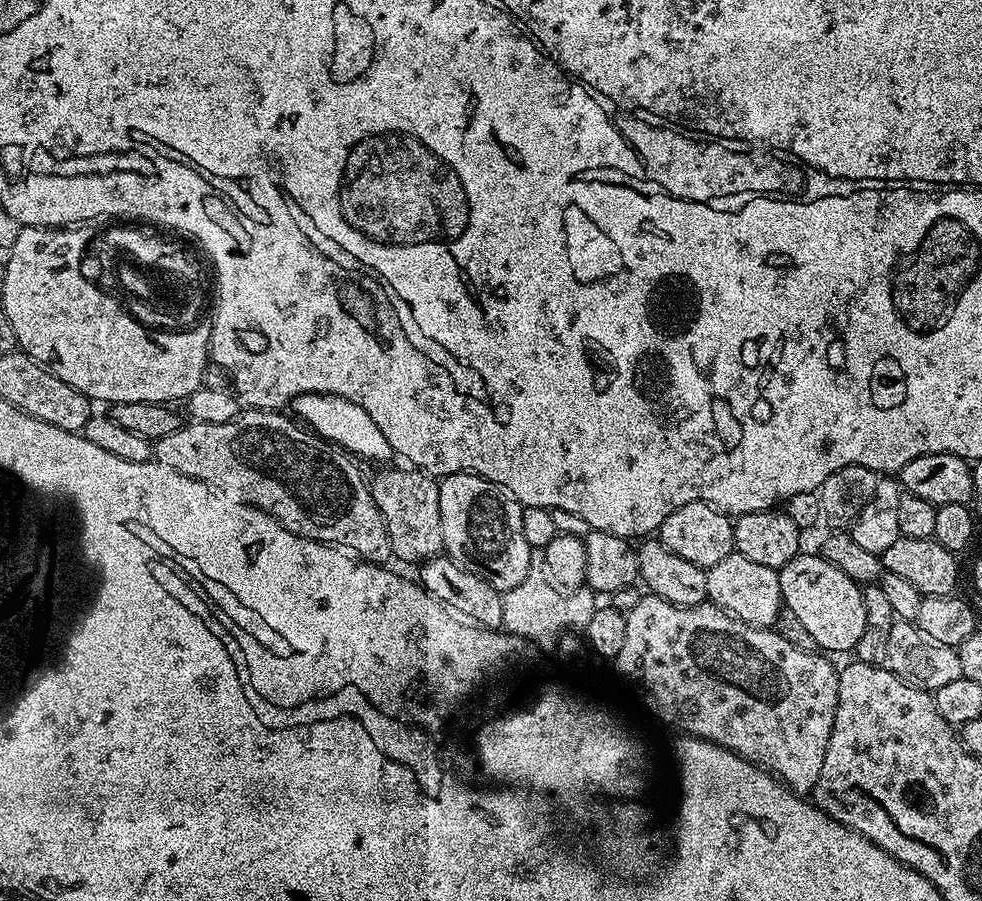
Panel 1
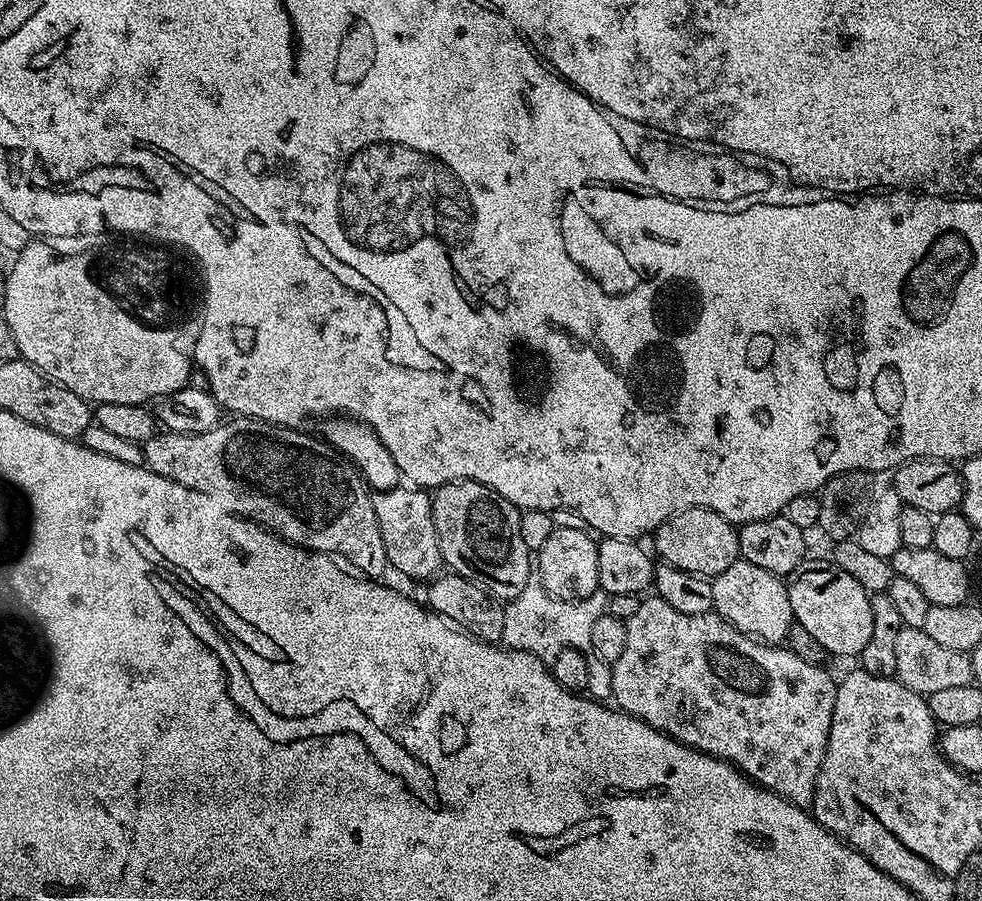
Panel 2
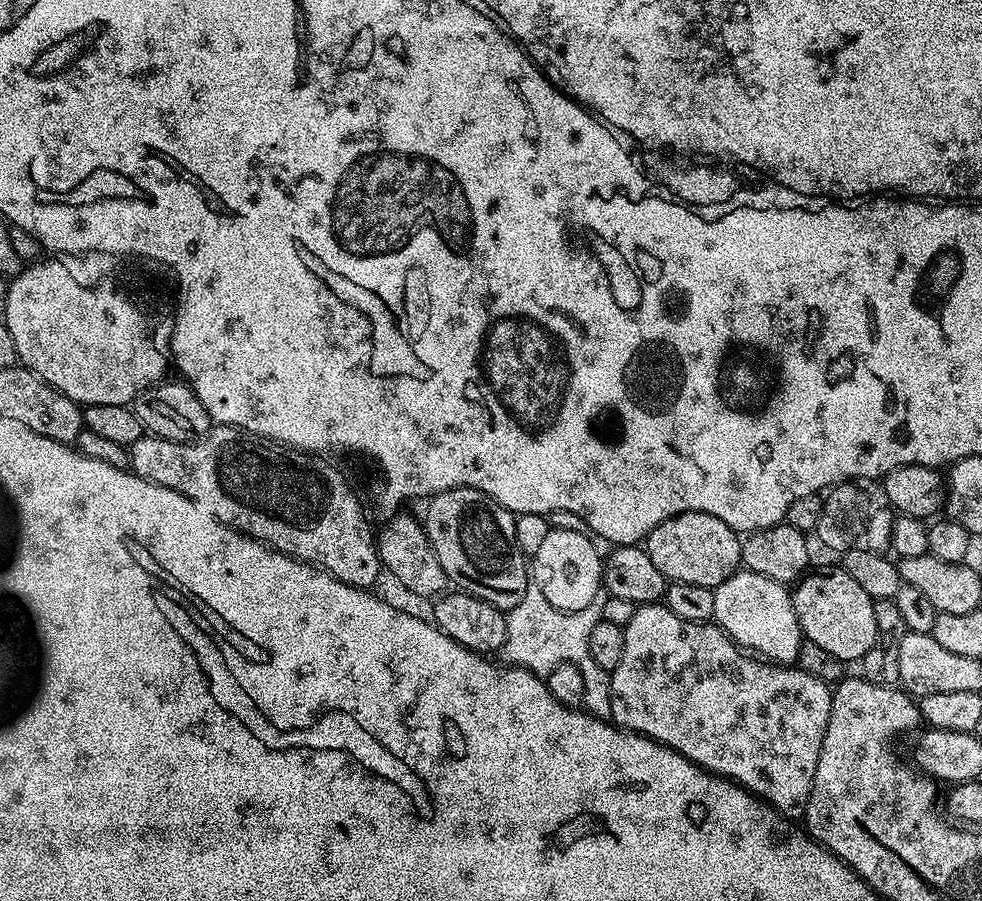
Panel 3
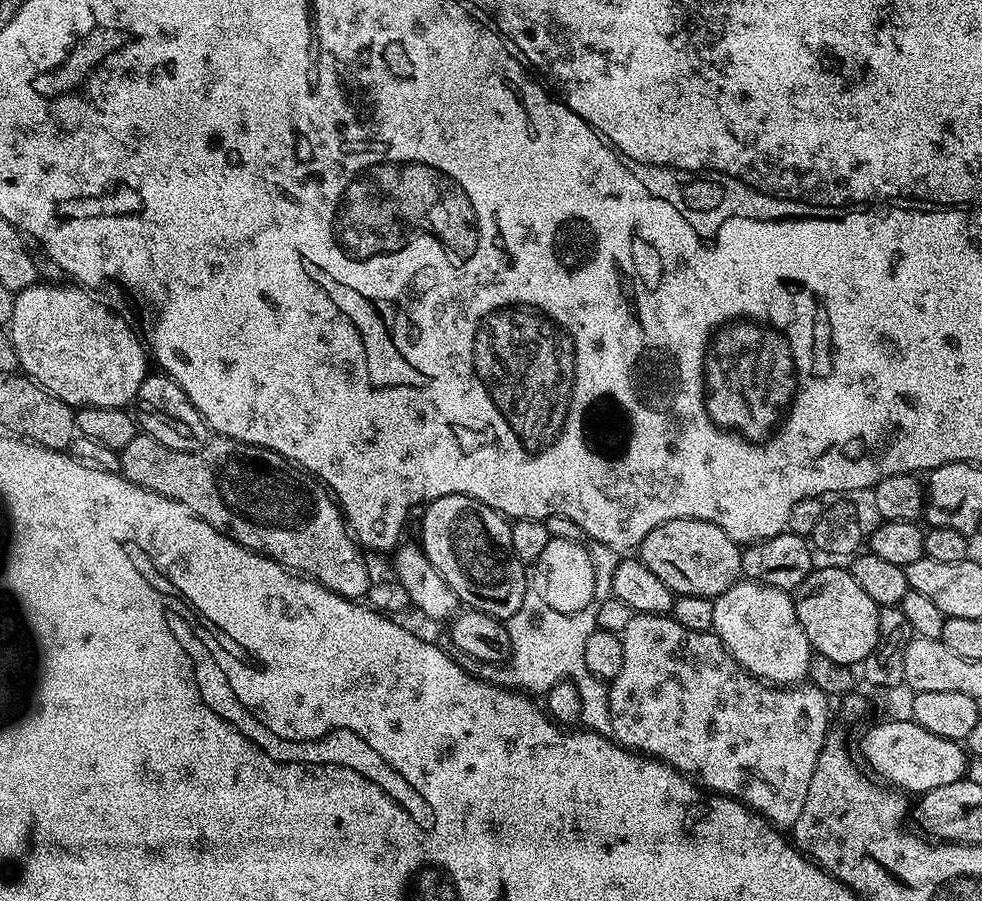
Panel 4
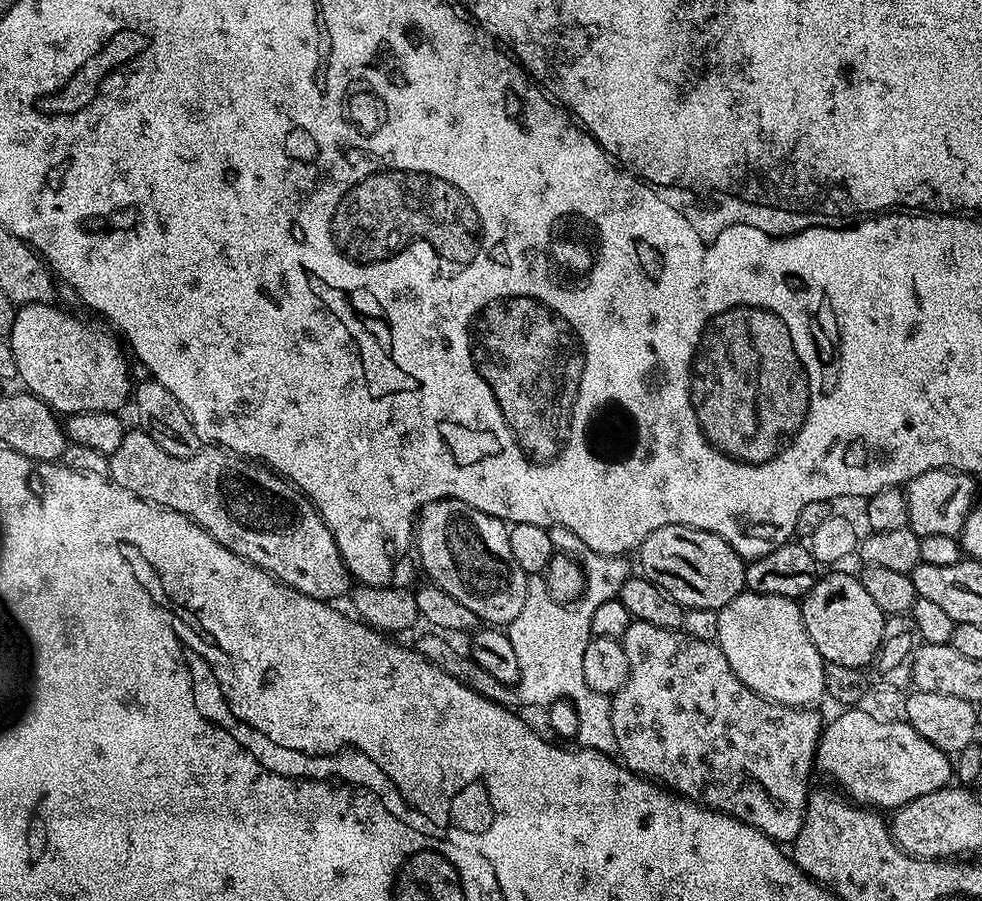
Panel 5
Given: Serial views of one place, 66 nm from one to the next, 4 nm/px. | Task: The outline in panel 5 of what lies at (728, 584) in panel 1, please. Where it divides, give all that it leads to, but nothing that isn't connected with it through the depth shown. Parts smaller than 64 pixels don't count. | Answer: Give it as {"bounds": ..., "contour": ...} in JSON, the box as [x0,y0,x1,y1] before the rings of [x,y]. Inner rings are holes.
{"bounds":[715,590,826,708],"contour":[[[747,590],[739,592],[733,600],[726,602],[726,606],[718,609],[718,634],[715,643],[720,645],[722,654],[726,654],[726,662],[730,662],[730,670],[734,670],[734,674],[738,674],[741,682],[750,690],[754,690],[754,694],[791,708],[816,706],[820,699],[822,701],[825,699],[826,661],[818,654],[814,642],[810,642],[810,634],[806,634],[800,604],[796,600]]]}

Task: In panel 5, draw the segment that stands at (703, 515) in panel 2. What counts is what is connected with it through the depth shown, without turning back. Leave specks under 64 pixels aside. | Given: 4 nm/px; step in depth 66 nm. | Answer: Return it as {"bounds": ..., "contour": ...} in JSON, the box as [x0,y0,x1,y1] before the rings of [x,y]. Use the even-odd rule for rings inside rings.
{"bounds":[639,524,745,610],"contour":[[[681,524],[662,526],[640,544],[639,556],[639,571],[643,576],[686,610],[718,610],[745,591],[745,560],[732,549],[730,542],[706,530]]]}

